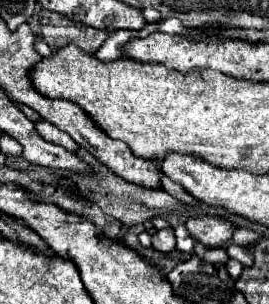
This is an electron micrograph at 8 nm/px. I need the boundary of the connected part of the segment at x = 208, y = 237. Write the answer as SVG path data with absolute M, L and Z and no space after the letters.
M194 216L194 218L186 220L186 230L196 242L214 248L214 246L224 244L232 236L234 226L230 222L226 222L224 218Z

